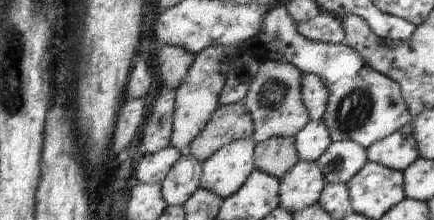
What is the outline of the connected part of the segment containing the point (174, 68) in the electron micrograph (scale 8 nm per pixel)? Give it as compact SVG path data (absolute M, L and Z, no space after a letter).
M162 45L157 55L157 66L163 87L177 90L187 76L194 58L195 55L184 48Z

